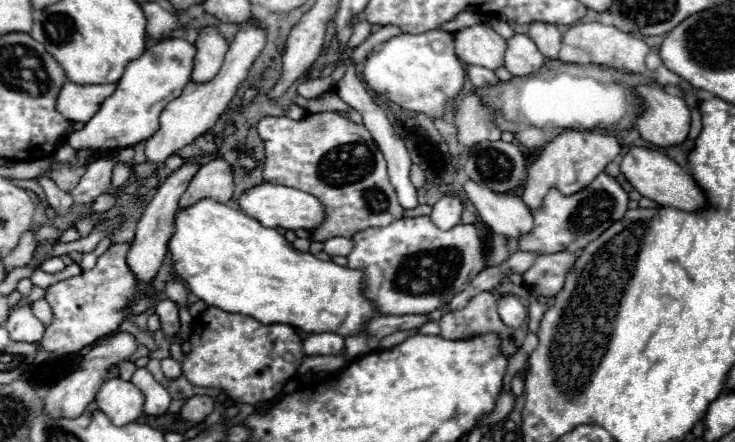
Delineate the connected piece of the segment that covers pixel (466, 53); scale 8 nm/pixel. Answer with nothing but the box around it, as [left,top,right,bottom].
[456,24,506,70]

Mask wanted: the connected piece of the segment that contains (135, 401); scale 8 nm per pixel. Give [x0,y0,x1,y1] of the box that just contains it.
[96,378,144,426]

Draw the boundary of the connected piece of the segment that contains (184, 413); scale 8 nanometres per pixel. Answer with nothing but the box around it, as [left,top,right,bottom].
[180,396,214,424]

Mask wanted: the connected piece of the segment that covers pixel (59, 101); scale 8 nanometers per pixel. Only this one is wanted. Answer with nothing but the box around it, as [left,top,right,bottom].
[56,82,116,122]

